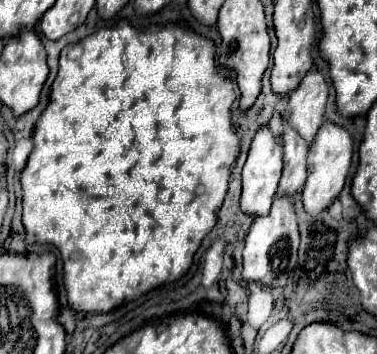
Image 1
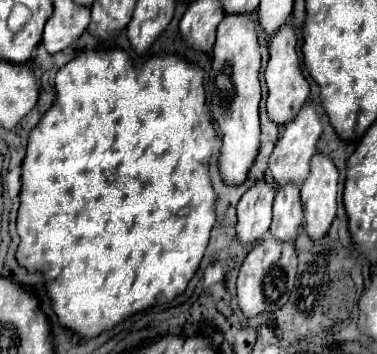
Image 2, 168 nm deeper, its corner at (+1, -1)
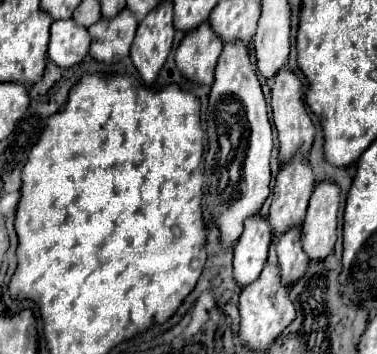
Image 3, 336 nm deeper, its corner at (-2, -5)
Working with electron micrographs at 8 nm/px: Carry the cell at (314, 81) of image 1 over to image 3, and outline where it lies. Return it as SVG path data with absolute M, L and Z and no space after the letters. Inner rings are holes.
M295 156L291 162L281 166L275 180L275 194L267 216L267 222L273 230L273 238L283 236L289 228L301 228L311 194L311 166L301 156Z

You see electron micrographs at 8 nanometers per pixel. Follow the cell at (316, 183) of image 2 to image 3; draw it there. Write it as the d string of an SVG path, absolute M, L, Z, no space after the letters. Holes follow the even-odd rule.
M333 182L317 184L301 228L301 244L311 262L321 262L333 252L337 242L337 210L339 186Z

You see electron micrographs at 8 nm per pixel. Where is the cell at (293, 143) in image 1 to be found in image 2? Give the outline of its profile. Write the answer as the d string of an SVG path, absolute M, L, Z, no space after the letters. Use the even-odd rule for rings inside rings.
M296 184L278 186L270 232L278 240L296 240L296 234L302 222L304 222L304 216L302 216L302 204L300 204L300 188Z

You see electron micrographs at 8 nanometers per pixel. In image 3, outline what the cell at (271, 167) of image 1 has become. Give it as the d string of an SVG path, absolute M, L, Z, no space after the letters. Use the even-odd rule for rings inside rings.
M253 216L245 220L245 230L237 240L233 252L233 280L237 286L245 288L255 282L267 262L267 252L271 244L271 226L265 218Z

